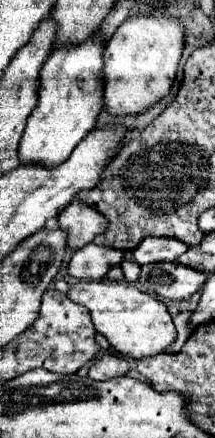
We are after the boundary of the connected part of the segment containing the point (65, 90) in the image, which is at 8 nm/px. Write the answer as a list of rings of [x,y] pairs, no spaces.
[[[93,36],[89,44],[81,44],[81,48],[61,48],[61,52],[53,52],[53,56],[45,60],[39,78],[39,102],[27,118],[19,142],[21,164],[55,168],[63,164],[73,148],[93,130],[97,114],[101,112],[101,52],[103,42],[99,36]]]

